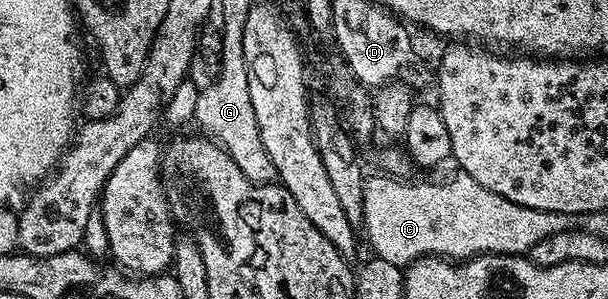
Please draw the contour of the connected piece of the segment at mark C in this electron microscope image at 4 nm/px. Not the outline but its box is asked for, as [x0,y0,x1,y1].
[362,174,576,266]

